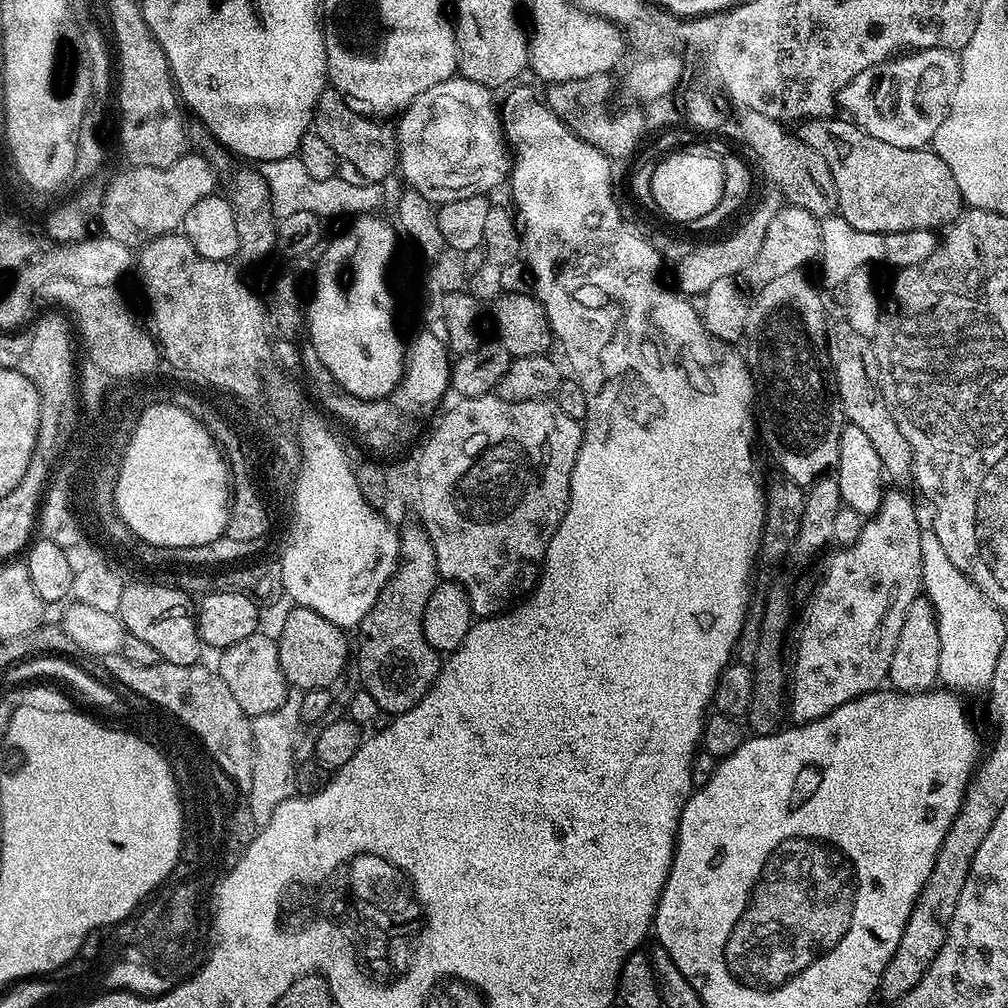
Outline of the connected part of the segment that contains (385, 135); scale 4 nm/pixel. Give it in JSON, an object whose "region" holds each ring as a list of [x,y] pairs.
{"region":[[[325,87],[312,111],[311,127],[334,149],[338,157],[338,175],[357,186],[385,183],[385,179],[398,164],[398,137],[396,129],[388,122],[381,122],[371,115],[359,116],[357,109],[349,104],[335,88]]]}

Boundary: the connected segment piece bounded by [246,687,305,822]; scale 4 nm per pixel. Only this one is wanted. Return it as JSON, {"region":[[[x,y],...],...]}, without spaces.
{"region":[[[289,687],[287,698],[276,712],[255,717],[257,727],[253,730],[254,768],[258,772],[252,778],[252,788],[246,796],[246,805],[251,808],[253,817],[258,822],[268,820],[269,814],[284,800],[295,795],[294,742],[301,725],[302,698],[305,689]]]}

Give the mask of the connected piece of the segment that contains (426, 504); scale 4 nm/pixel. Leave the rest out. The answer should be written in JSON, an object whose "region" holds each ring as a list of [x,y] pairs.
{"region":[[[489,394],[469,400],[460,398],[455,402],[457,404],[441,418],[440,425],[429,434],[424,449],[418,452],[417,476],[414,479],[416,491],[420,495],[418,520],[434,546],[434,558],[441,577],[445,581],[463,586],[472,607],[473,617],[487,618],[509,611],[517,598],[535,589],[540,578],[540,569],[544,566],[544,555],[550,546],[550,538],[554,538],[568,509],[570,474],[574,474],[574,462],[578,462],[578,450],[584,441],[584,429],[581,421],[570,418],[570,414],[562,414],[559,406],[548,398],[526,402],[506,402],[498,395]]]}

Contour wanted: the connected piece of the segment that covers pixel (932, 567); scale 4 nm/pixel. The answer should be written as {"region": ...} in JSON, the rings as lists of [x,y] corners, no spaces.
{"region":[[[931,530],[920,533],[920,583],[923,595],[931,604],[938,622],[939,683],[957,694],[983,693],[994,674],[994,662],[1006,642],[1004,616],[984,597],[984,588],[972,581],[942,550],[938,534]]]}

